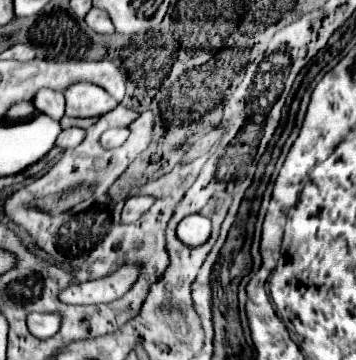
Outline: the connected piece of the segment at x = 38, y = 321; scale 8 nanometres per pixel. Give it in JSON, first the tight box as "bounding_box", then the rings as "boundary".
{"bounding_box":[27,313,60,339],"boundary":[[[30,313],[27,315],[27,326],[32,335],[39,339],[46,339],[54,332],[58,332],[60,318],[54,314]]]}

